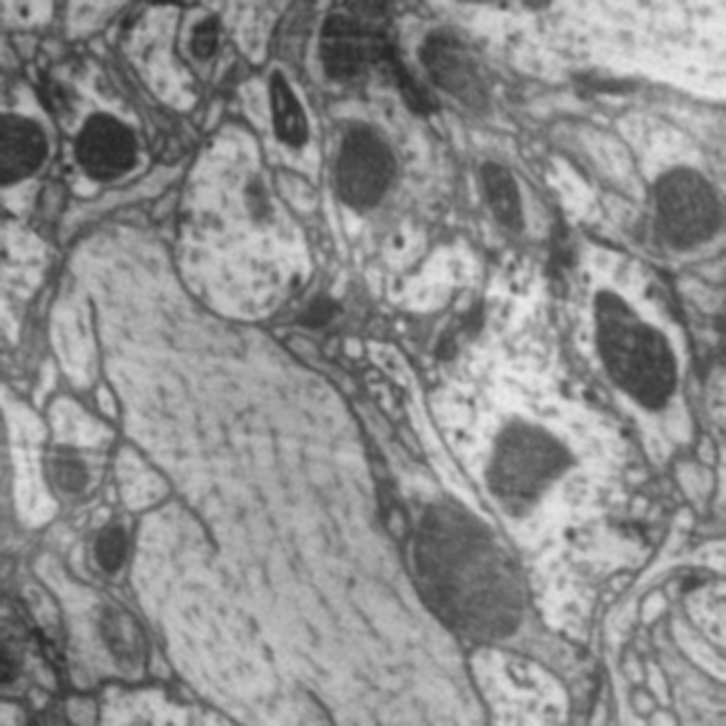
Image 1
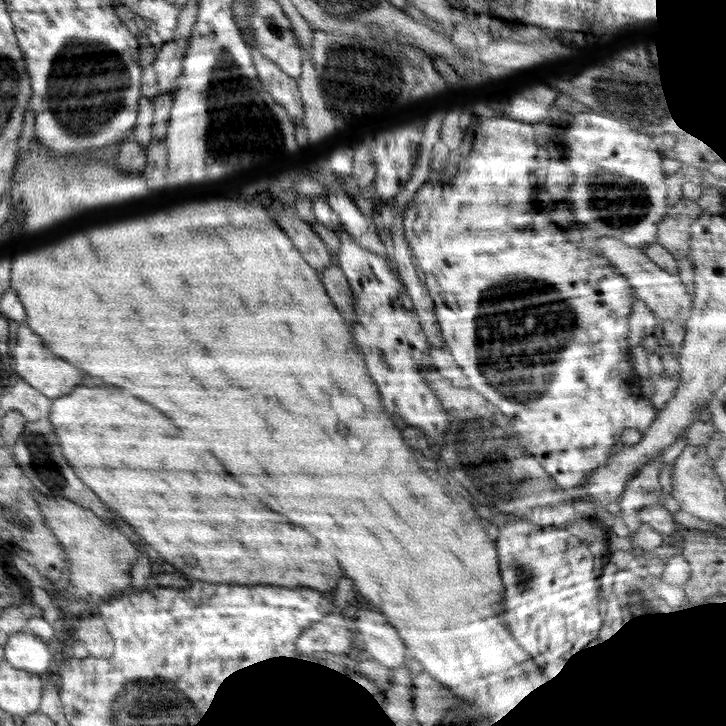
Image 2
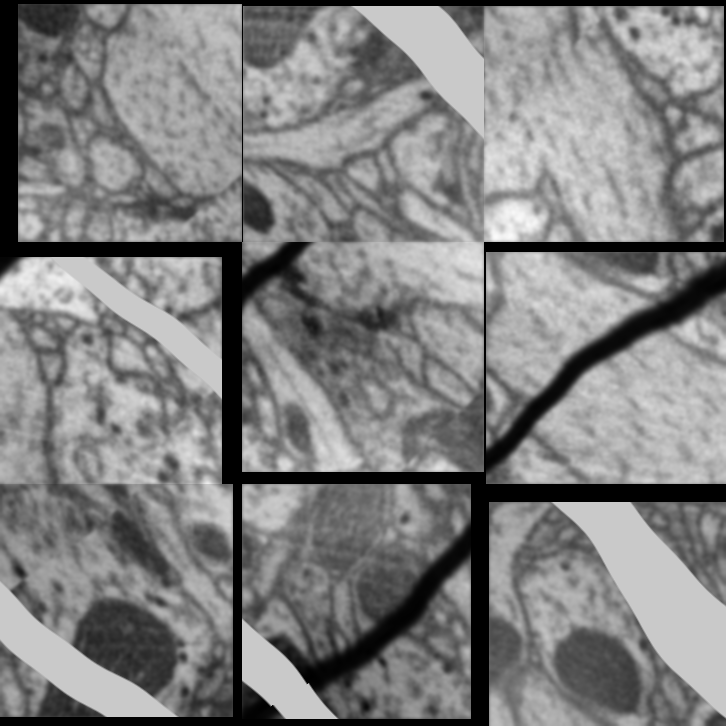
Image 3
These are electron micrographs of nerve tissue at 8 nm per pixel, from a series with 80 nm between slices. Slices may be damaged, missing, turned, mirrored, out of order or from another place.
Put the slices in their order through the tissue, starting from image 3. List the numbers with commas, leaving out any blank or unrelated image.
3, 2, 1

